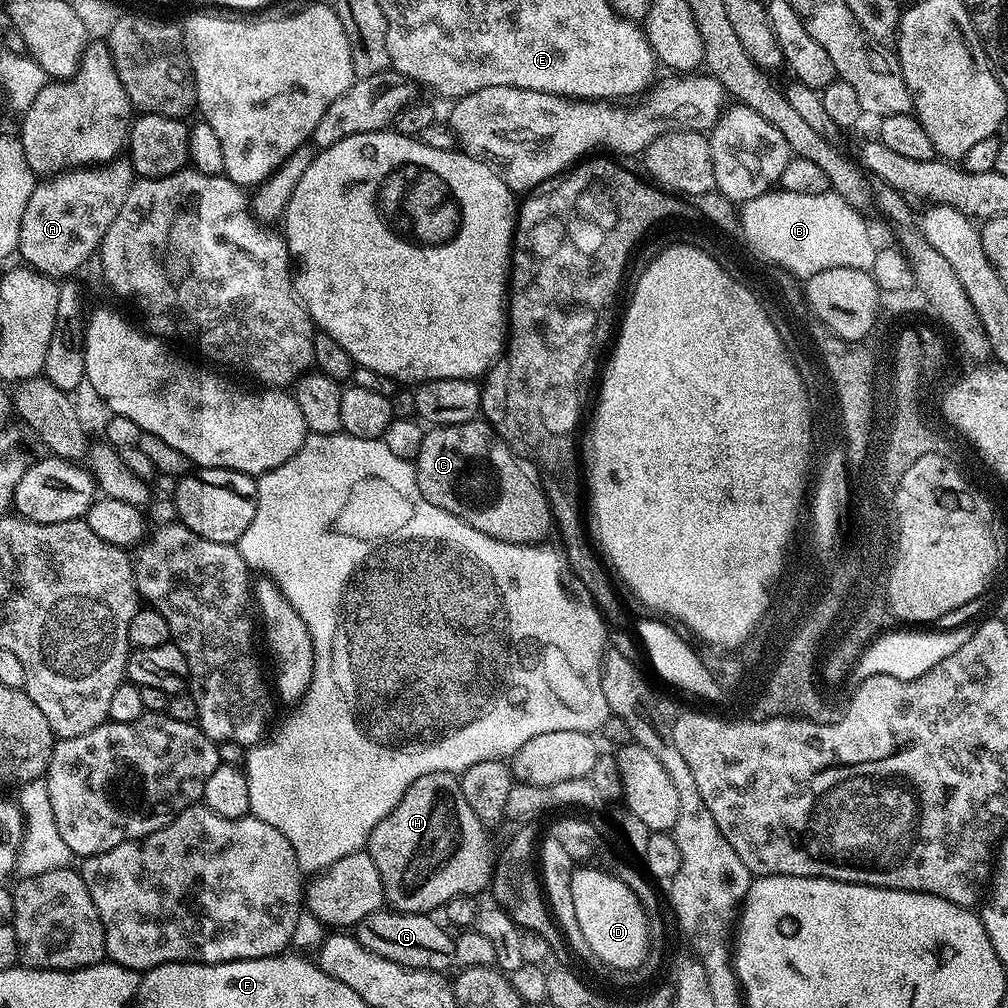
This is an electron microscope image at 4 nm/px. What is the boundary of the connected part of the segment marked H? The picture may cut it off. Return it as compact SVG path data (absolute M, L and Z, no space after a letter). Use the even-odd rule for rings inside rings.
M435 772L422 774L418 782L414 782L402 794L398 806L374 826L368 835L366 851L378 866L378 874L382 878L385 901L397 912L422 912L432 914L443 909L446 902L455 896L475 897L492 883L494 867L494 848L488 845L486 825L480 821L478 814L466 806L466 797L460 789L459 779L451 772Z

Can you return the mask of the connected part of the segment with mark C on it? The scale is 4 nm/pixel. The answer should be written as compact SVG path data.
M477 418L454 426L429 427L422 438L422 450L418 450L414 463L418 486L426 502L434 502L434 506L454 514L490 538L511 544L534 544L543 541L548 527L553 527L552 509L548 506L548 497L540 487L539 479L534 478L520 457L508 447L508 443L483 419Z

